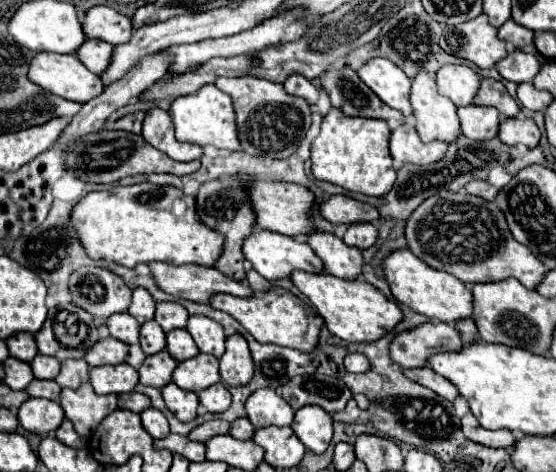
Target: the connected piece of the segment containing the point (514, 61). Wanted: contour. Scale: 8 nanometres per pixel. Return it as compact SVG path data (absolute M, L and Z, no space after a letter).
M514 50L504 60L500 60L496 64L496 70L500 72L500 76L504 80L522 84L522 82L532 82L534 80L534 76L540 70L540 62L532 54L526 54L522 50Z

